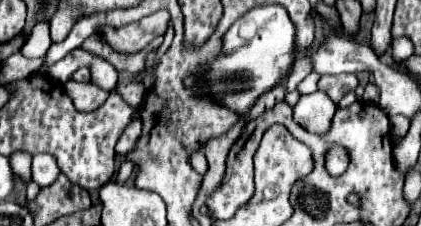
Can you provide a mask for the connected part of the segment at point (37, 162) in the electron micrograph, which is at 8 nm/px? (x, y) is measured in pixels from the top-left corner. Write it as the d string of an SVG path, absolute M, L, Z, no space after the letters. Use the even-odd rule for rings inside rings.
M33 155L33 181L41 187L47 187L51 185L57 175L59 175L59 165L55 163L55 157L53 155Z

